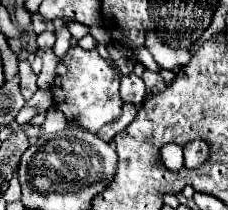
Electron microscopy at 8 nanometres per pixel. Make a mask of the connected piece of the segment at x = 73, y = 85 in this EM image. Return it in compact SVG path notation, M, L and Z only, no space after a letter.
M71 47L57 65L51 93L55 105L67 115L69 123L79 125L91 133L97 133L103 125L121 117L123 101L119 95L119 77L99 57L97 49L85 51L81 47Z

